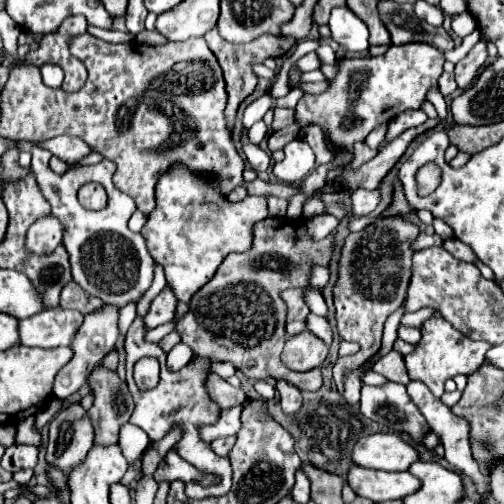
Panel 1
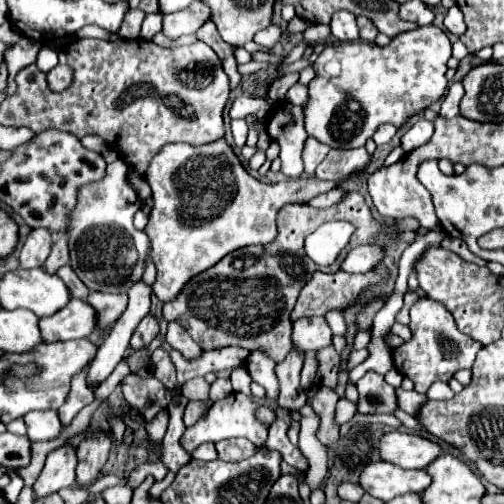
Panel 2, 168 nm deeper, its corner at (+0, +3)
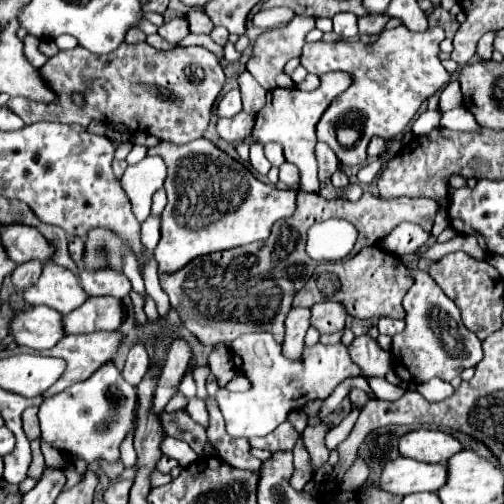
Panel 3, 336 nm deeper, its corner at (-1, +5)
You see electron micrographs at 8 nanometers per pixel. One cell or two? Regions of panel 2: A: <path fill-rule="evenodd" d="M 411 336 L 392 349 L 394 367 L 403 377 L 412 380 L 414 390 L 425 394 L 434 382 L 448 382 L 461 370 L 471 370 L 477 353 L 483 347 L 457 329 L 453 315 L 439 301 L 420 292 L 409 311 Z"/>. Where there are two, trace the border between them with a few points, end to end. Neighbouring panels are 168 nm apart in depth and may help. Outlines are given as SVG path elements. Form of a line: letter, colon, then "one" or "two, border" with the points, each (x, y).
A: one

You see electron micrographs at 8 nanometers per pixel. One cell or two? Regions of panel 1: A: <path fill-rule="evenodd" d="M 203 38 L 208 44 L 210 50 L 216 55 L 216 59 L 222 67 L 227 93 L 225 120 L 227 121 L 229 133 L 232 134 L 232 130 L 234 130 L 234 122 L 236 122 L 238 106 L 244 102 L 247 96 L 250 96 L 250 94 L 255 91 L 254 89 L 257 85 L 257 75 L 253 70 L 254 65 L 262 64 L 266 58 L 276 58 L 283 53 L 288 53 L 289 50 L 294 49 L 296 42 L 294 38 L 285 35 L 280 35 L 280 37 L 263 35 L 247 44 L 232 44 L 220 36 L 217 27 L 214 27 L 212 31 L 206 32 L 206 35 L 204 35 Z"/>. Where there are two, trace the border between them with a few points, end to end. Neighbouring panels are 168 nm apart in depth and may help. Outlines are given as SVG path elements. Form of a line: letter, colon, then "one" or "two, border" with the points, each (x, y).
A: one

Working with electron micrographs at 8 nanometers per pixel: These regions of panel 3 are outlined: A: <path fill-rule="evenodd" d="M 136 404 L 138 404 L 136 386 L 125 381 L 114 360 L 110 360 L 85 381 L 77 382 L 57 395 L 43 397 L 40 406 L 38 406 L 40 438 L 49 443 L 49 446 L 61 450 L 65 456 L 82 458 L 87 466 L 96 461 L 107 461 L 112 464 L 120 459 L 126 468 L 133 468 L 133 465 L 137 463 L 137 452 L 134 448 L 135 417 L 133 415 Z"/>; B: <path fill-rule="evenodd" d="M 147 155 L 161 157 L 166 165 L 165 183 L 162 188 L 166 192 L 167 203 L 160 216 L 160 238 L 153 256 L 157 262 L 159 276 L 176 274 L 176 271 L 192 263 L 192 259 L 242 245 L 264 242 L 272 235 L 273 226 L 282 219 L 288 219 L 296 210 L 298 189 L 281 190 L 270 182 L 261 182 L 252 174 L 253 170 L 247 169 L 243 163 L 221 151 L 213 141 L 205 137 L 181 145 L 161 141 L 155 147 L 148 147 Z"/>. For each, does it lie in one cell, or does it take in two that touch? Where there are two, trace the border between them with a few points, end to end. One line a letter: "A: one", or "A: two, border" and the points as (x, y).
A: two, border (133, 429), (120, 442), (118, 447), (119, 458)
B: one

